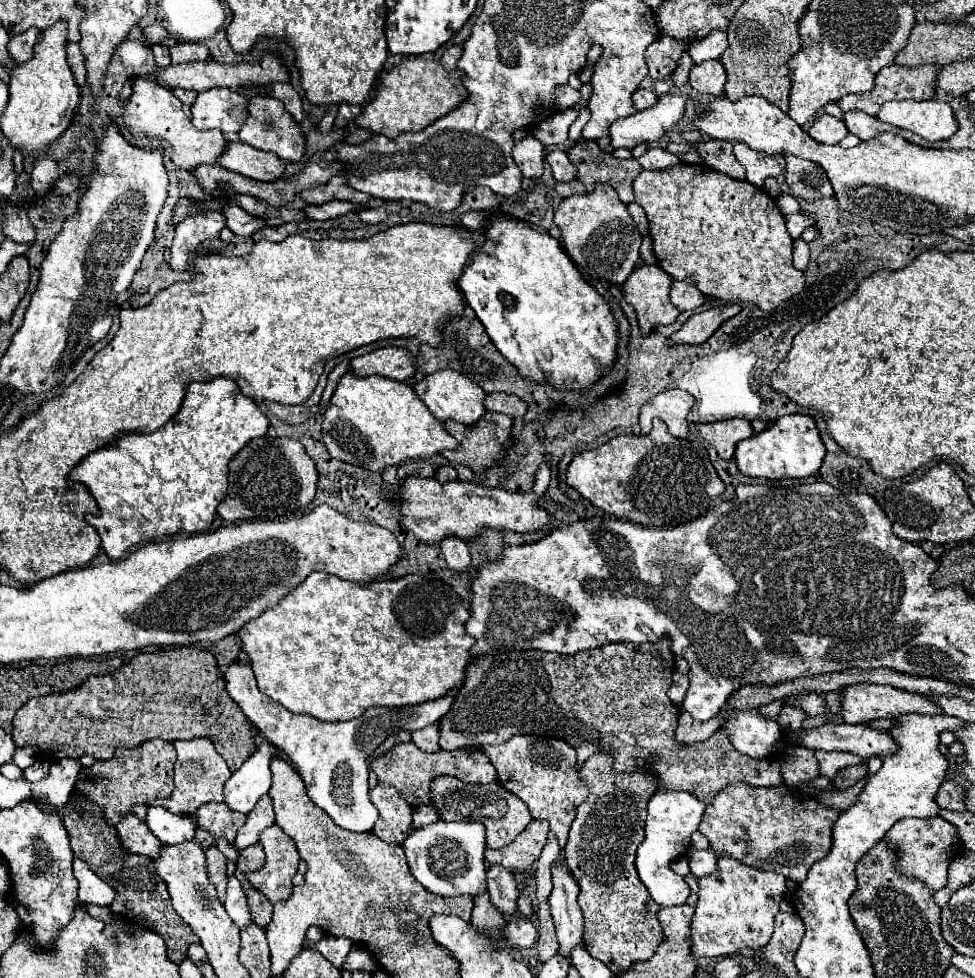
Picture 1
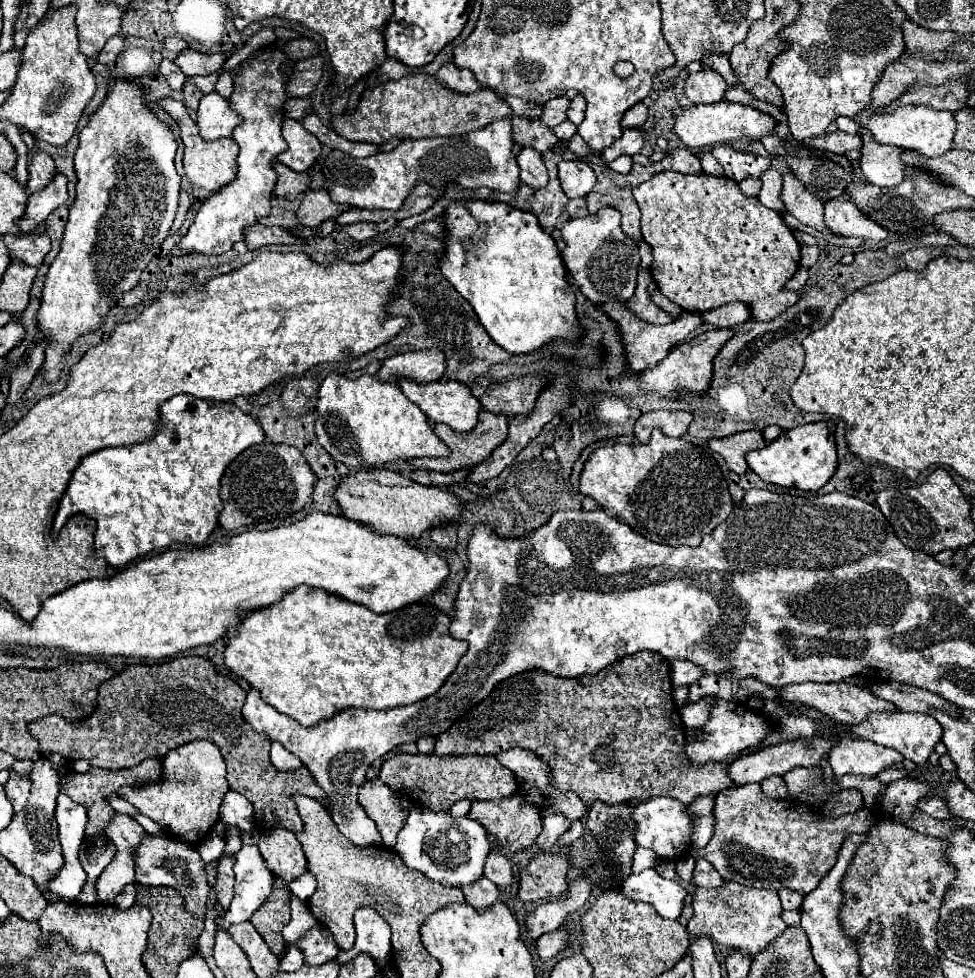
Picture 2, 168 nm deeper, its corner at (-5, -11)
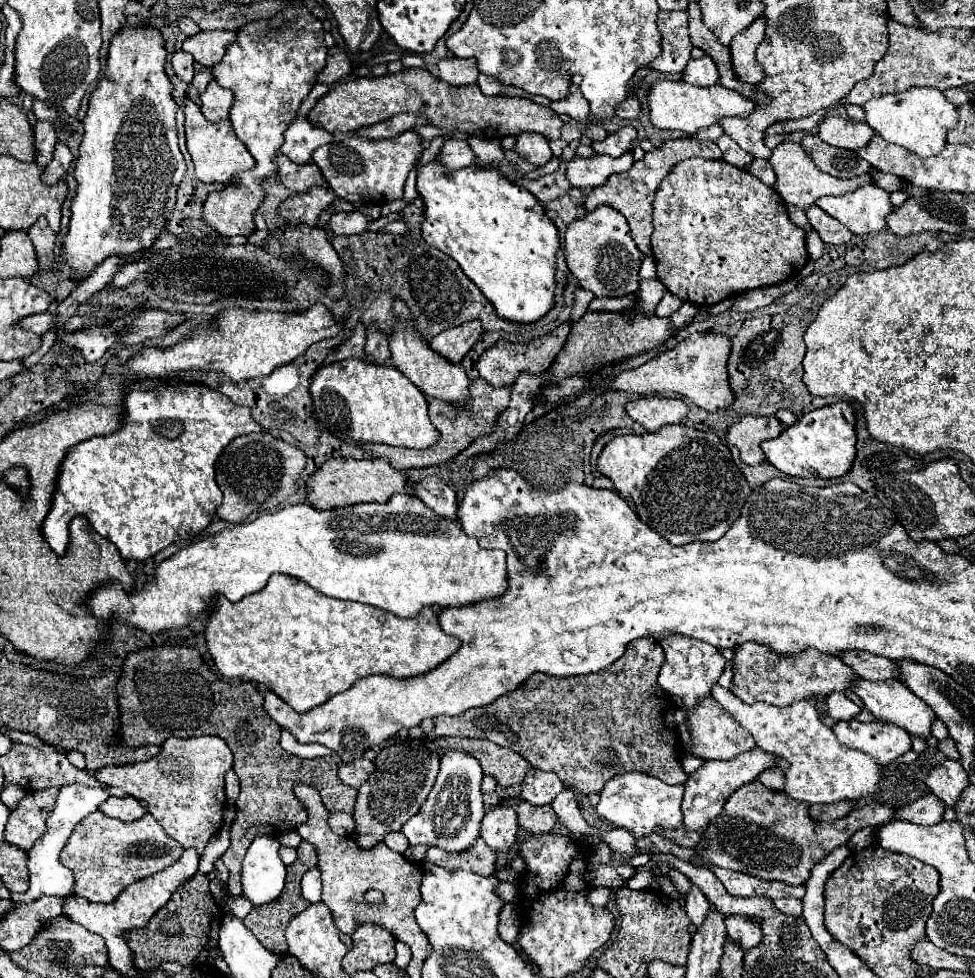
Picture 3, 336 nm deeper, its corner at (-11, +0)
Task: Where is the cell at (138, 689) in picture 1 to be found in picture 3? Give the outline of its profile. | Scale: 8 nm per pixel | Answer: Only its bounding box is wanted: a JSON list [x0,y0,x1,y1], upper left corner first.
[117,646,357,896]

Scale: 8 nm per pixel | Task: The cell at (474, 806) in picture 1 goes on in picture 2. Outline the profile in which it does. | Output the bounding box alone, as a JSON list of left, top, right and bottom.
[467,795,541,853]

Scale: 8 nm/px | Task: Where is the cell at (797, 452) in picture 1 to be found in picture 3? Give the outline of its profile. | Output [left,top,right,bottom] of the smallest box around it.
[761,402,857,478]

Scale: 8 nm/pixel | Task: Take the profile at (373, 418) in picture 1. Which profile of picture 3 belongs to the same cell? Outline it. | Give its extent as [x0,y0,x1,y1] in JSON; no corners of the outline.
[309,358,439,448]

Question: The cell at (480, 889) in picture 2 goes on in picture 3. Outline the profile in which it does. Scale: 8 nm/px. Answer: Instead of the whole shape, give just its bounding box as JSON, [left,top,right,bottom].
[425,838,495,876]

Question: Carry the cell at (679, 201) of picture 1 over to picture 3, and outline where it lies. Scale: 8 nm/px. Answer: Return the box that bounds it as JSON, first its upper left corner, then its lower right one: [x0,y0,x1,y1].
[651,158,809,306]

